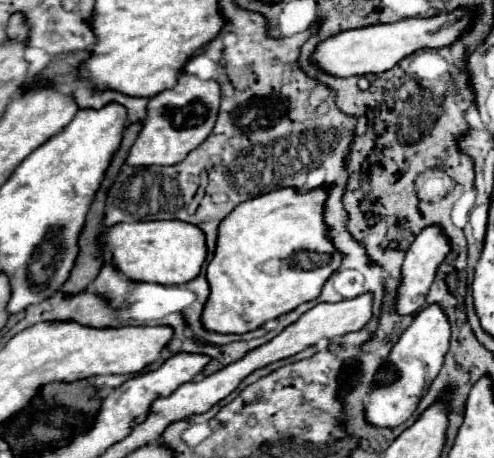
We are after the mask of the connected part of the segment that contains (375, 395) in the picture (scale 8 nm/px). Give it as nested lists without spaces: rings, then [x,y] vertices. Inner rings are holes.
[[[432,303],[414,317],[412,325],[402,333],[398,343],[394,345],[388,361],[400,371],[400,377],[388,385],[388,387],[372,387],[370,401],[366,405],[366,419],[368,423],[376,427],[394,427],[410,419],[410,415],[416,411],[422,395],[432,385],[434,377],[438,375],[444,355],[450,347],[450,323],[440,303]]]

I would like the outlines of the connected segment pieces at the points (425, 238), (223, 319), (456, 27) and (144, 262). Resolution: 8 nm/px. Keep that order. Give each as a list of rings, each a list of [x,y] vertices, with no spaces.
[[[430,225],[416,237],[416,241],[410,245],[406,259],[404,259],[404,265],[402,265],[404,279],[398,289],[398,301],[396,301],[396,311],[400,315],[410,315],[424,305],[426,295],[434,283],[436,271],[448,253],[450,253],[450,237],[444,233],[444,229],[440,225]]]
[[[284,187],[240,203],[220,225],[216,253],[208,265],[210,297],[202,313],[206,329],[218,333],[246,333],[264,323],[290,313],[298,305],[316,299],[322,293],[328,277],[340,267],[342,253],[330,239],[330,229],[324,221],[324,205],[330,187],[314,187],[300,193],[294,187]]]
[[[458,7],[448,13],[438,13],[432,17],[414,17],[414,19],[402,19],[388,25],[372,25],[352,31],[342,31],[336,37],[330,37],[322,41],[314,53],[314,63],[338,77],[348,75],[380,75],[384,71],[390,71],[396,63],[400,63],[404,57],[420,51],[420,49],[442,49],[450,47],[452,43],[460,41],[466,33],[472,31],[476,21],[476,15],[466,9]]]
[[[140,221],[114,225],[102,235],[102,243],[108,245],[112,263],[126,279],[144,283],[188,283],[200,275],[200,269],[208,257],[204,231],[184,221]]]

